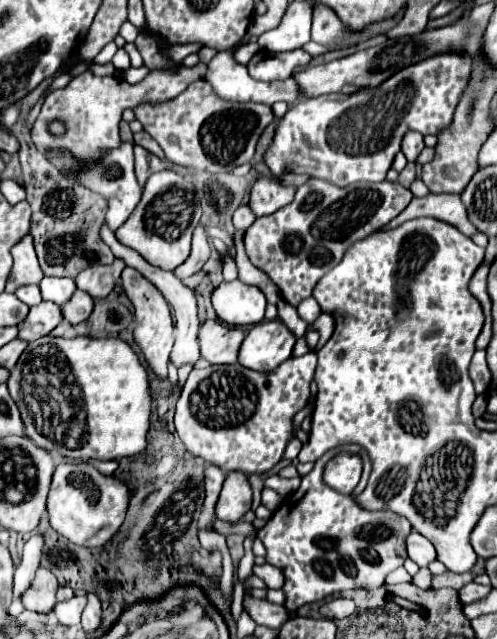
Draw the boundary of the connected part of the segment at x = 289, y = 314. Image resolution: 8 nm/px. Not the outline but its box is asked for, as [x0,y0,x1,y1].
[276,299,308,337]

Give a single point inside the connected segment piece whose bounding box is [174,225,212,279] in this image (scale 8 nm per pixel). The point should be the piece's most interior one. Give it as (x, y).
(201, 248)

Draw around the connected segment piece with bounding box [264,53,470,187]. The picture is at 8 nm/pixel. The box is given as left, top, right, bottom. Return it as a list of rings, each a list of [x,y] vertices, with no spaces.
[[[444,53],[406,67],[368,91],[348,97],[330,93],[300,101],[280,119],[264,161],[274,175],[292,169],[294,173],[330,179],[340,187],[356,181],[384,181],[400,151],[404,133],[414,129],[424,135],[436,135],[450,125],[468,77],[470,59],[458,53]]]

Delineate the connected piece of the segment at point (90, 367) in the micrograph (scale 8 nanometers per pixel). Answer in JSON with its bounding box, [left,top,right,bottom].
[42,337,150,459]

